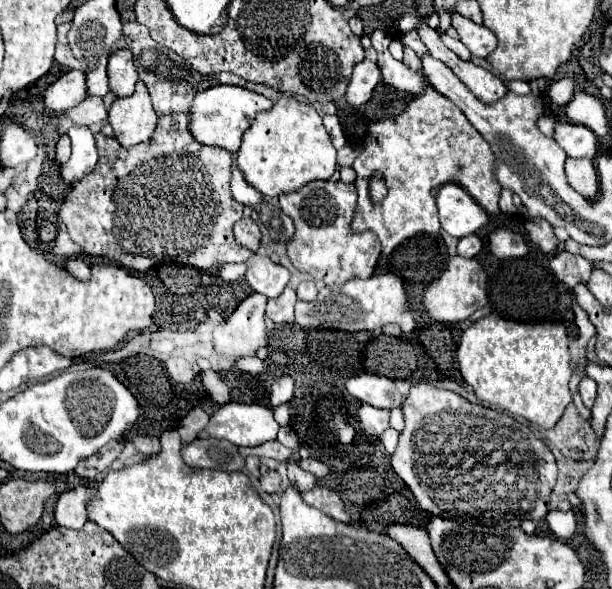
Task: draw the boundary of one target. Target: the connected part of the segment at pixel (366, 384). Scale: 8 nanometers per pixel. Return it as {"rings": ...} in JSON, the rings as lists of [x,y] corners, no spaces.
{"rings":[[[357,374],[345,382],[347,392],[359,402],[367,402],[375,408],[395,408],[401,406],[401,394],[393,380],[377,374]]]}

